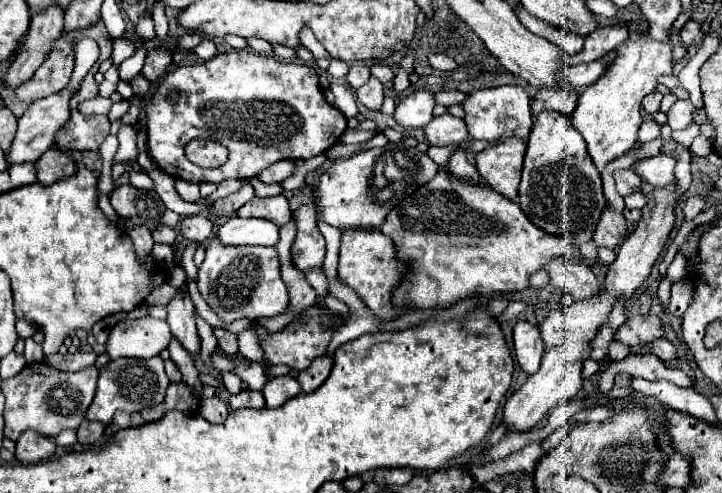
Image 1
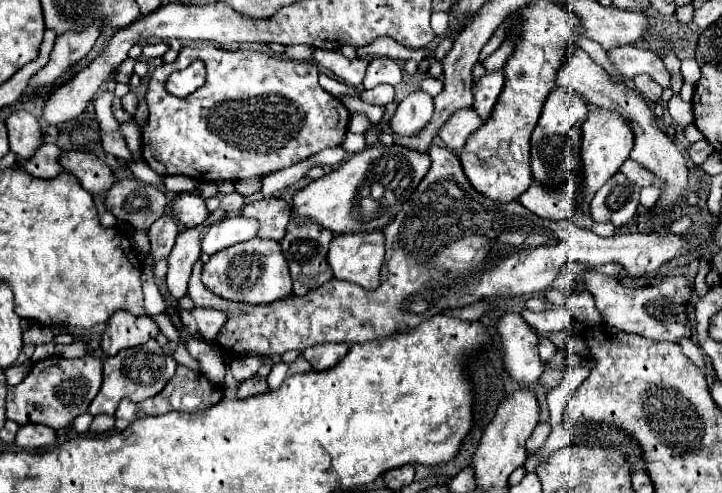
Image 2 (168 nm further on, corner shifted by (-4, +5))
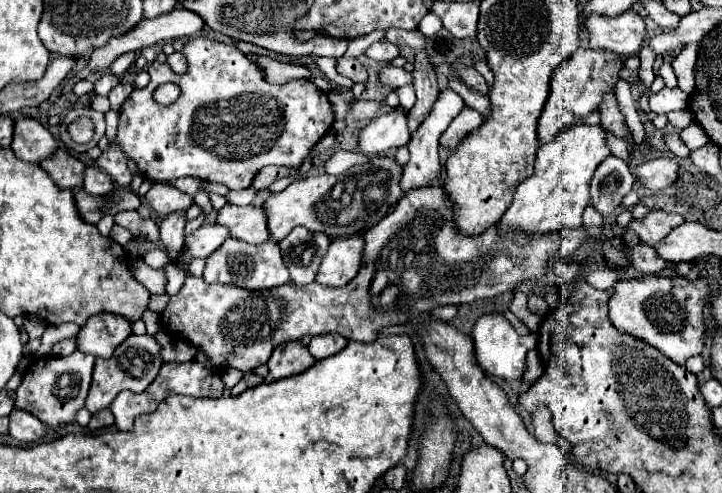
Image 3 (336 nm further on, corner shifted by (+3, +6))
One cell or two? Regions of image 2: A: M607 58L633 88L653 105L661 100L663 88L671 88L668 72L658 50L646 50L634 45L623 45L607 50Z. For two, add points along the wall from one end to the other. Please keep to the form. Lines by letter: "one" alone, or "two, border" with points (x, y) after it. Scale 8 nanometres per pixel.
A: two, border (630, 80), (639, 73), (646, 73), (662, 88)

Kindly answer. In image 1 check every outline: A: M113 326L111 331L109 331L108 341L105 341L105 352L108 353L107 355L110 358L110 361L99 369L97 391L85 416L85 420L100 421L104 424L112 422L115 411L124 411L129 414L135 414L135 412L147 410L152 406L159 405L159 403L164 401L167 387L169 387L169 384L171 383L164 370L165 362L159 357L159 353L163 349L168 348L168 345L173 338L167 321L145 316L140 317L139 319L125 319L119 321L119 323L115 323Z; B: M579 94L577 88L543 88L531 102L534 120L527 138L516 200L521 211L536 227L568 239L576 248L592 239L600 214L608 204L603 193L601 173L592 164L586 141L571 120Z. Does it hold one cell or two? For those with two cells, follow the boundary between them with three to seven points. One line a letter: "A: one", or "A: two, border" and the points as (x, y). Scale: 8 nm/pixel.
A: two, border (158, 356), (155, 355), (148, 358), (122, 356), (110, 360)
B: two, border (570, 118), (554, 109), (546, 109), (542, 110), (534, 119)

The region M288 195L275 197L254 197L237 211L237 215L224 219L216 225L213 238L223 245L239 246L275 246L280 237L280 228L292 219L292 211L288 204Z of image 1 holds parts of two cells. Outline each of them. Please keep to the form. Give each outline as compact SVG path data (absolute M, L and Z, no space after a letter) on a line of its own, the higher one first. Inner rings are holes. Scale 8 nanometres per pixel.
M286 194L265 198L255 196L238 209L237 216L267 219L275 225L283 227L292 219L292 211L288 202L288 195Z
M234 215L216 225L213 238L223 245L275 246L280 237L279 226L260 218L242 218Z

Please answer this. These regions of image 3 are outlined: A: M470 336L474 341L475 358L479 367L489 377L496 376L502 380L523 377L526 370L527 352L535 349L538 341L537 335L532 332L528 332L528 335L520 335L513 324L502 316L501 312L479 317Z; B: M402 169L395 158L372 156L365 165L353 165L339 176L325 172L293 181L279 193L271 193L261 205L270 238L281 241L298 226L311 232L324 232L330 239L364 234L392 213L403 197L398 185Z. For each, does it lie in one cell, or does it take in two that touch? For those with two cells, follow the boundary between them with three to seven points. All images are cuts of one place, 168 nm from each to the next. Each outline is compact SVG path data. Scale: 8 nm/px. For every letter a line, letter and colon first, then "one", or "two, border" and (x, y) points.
A: one
B: one

